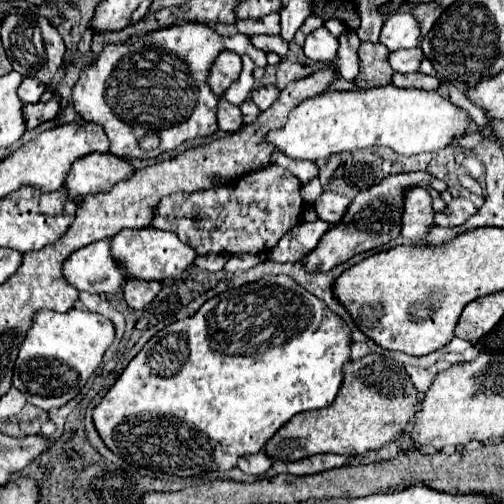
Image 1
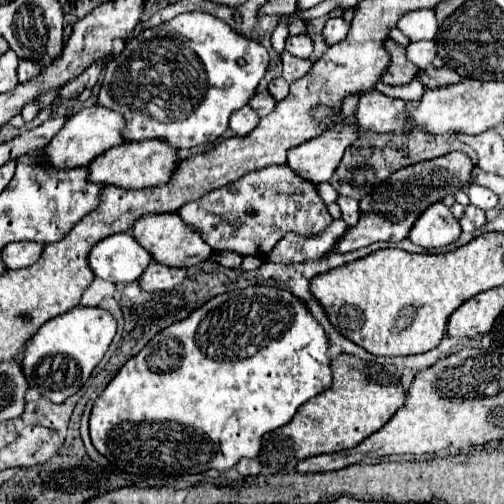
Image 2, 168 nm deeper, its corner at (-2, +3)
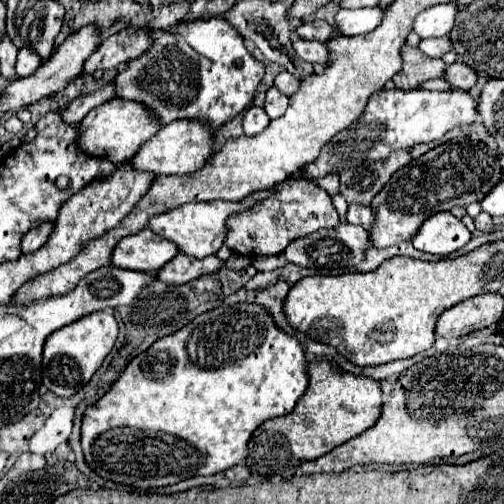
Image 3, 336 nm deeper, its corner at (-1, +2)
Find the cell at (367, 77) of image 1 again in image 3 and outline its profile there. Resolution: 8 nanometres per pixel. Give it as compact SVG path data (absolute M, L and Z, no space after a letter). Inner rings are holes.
M403 47L403 69L393 77L399 89L417 89L421 83L443 77L447 65L443 59L431 59L417 47Z

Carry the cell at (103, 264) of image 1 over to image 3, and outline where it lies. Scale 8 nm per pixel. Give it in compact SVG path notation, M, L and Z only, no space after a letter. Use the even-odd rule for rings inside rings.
M143 229L137 235L125 237L115 253L113 265L123 269L143 269L143 271L159 271L165 263L169 263L179 253L177 245L159 237L151 229Z

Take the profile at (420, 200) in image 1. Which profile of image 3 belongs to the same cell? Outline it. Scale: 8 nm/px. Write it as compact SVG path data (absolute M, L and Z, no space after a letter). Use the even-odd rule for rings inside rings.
M437 213L421 225L417 237L413 237L413 247L425 253L447 257L459 251L471 239L469 229L451 213Z

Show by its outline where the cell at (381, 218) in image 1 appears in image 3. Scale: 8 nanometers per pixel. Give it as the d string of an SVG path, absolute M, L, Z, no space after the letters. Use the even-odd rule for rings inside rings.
M465 137L451 139L427 151L419 159L393 173L391 181L373 199L371 207L377 217L371 233L375 247L389 247L401 241L411 241L423 221L435 213L449 211L451 207L467 207L481 201L503 177L503 167L495 151L481 141Z

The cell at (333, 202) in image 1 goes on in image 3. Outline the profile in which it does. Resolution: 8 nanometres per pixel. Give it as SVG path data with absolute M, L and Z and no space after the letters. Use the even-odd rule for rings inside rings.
M349 205L347 221L353 223L353 225L361 225L365 229L371 229L371 225L375 223L373 209L371 207L365 207L365 205Z

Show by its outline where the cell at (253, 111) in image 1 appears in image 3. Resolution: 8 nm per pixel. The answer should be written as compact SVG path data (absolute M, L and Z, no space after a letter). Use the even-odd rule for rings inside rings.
M271 87L271 89L267 91L265 111L267 111L267 115L269 115L271 119L277 119L277 117L281 117L281 115L285 113L287 103L289 103L289 97L287 97L287 95L283 95L277 87Z

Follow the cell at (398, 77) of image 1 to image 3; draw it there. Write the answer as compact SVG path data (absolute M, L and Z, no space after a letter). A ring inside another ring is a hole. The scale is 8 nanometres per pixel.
M457 61L457 63L453 63L453 65L447 67L445 79L447 79L451 85L455 85L455 87L467 91L467 89L471 89L471 87L477 83L479 75L477 75L469 65Z

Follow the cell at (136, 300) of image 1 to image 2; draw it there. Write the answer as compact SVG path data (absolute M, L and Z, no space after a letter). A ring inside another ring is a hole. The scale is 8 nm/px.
M150 264L146 268L146 272L140 276L138 286L146 292L154 292L154 290L170 290L174 286L178 286L182 280L186 278L186 270L184 268L166 268L162 264Z

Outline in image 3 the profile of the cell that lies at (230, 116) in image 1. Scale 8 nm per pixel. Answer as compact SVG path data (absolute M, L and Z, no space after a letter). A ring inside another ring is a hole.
M251 107L243 119L243 129L245 135L257 135L269 125L269 115L261 107Z

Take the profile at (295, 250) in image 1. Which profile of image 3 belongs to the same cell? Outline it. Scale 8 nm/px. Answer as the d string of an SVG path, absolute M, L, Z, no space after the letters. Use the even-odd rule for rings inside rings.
M341 223L337 227L327 227L327 229L319 229L313 235L305 235L297 241L293 241L293 245L289 245L285 249L285 257L289 263L301 265L301 267L315 267L315 269L349 269L349 267L357 267L359 263L365 261L365 251L371 245L369 239L369 231L361 229L357 225L351 223Z

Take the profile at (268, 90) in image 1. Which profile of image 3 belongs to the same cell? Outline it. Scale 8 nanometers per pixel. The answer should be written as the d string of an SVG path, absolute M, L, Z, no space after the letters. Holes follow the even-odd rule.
M281 71L277 77L275 77L275 87L281 91L281 93L285 93L285 95L293 95L297 89L299 89L299 79L297 77L293 77L291 73L287 73L287 71Z

